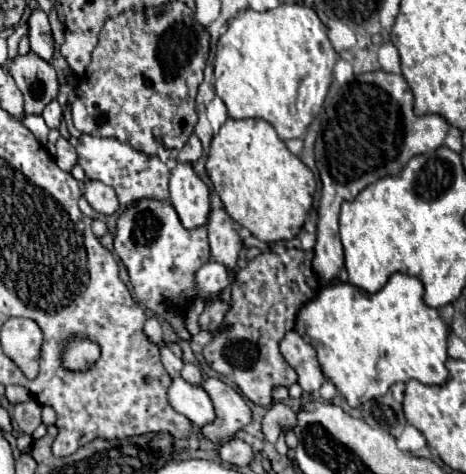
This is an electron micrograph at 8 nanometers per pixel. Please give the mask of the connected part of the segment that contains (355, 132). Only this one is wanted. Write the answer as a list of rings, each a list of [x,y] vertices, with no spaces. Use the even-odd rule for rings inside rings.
[[[383,70],[355,76],[343,94],[343,100],[333,108],[327,108],[325,102],[325,114],[327,122],[315,142],[317,170],[323,188],[313,268],[321,278],[321,284],[331,282],[343,270],[343,246],[339,240],[341,202],[353,200],[365,186],[383,176],[399,174],[413,156],[429,154],[445,146],[445,136],[449,132],[449,122],[439,114],[415,116],[413,94],[407,80],[401,74],[389,74]]]

